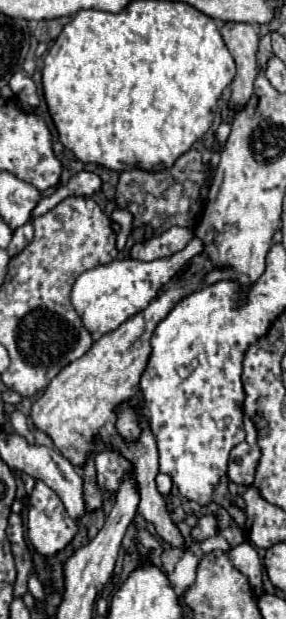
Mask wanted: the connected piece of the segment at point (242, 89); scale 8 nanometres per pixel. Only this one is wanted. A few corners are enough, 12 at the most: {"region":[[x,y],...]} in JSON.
{"region":[[224,23],[220,33],[236,63],[230,107],[238,113],[258,75],[258,31]]}

